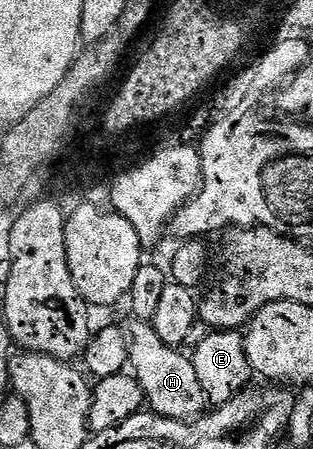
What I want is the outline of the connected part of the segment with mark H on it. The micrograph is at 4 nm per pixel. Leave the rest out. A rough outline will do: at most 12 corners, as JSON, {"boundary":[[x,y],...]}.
{"boundary":[[150,322],[129,327],[129,363],[156,415],[190,421],[209,404],[197,369]]}

